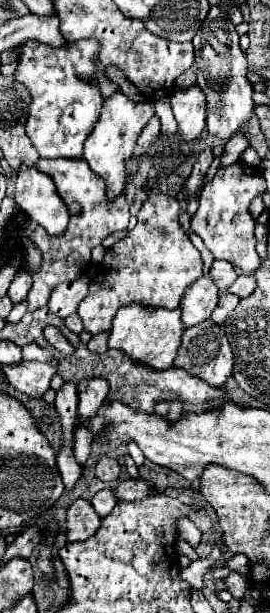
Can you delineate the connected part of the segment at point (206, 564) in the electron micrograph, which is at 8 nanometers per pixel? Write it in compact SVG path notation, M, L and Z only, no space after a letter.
M214 548L208 558L194 560L188 568L182 568L184 580L190 582L194 590L200 590L200 592L202 592L202 590L204 590L204 574L206 574L206 572L212 568L212 564L214 564L216 560L220 560L220 558L224 558L222 550L220 550L220 548Z

